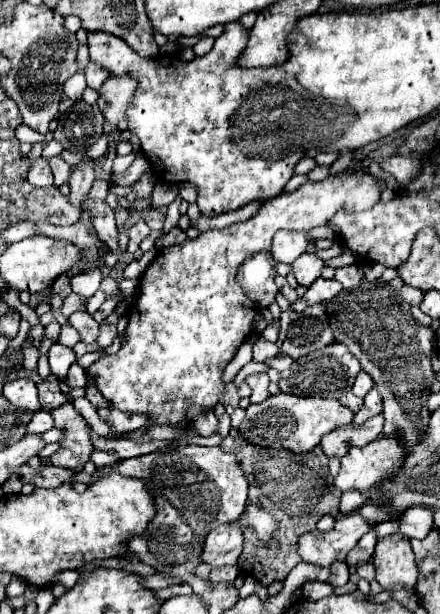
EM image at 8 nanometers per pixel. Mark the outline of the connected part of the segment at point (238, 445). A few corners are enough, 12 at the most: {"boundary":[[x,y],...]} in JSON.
{"boundary":[[230,435],[268,543],[244,531],[238,565],[264,587],[300,563],[298,537],[340,515],[322,447],[256,447]]}

